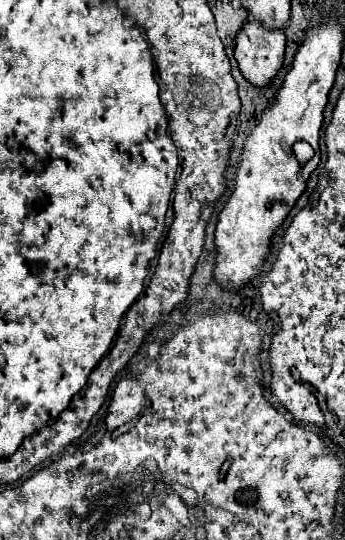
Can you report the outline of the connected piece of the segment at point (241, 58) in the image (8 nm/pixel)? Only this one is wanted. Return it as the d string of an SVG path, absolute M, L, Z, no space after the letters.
M248 18L236 38L234 56L242 76L256 88L266 88L284 64L284 30L266 30Z

